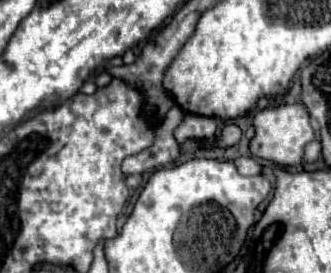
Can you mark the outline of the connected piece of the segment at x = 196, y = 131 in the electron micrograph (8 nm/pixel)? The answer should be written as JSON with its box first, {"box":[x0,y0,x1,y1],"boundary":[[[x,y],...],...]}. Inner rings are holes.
{"box":[174,114,216,144],"boundary":[[[188,114],[184,118],[184,122],[174,132],[174,136],[180,144],[184,144],[188,138],[208,138],[208,140],[212,140],[214,134],[216,134],[216,124],[214,124],[212,118],[192,116],[192,114]]]}

